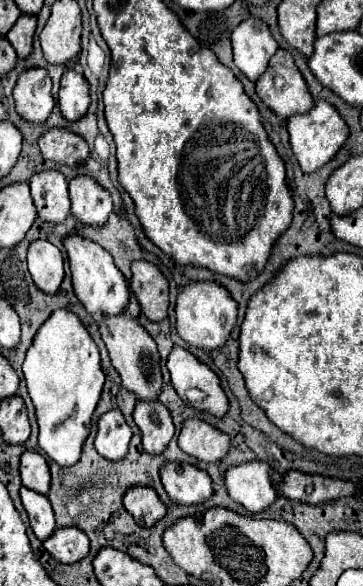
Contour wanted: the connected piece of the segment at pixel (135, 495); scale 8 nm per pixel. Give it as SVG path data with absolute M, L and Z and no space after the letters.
M142 486L130 488L126 492L124 508L144 528L152 528L158 520L166 516L166 506L160 502L158 494L152 488L142 488Z

